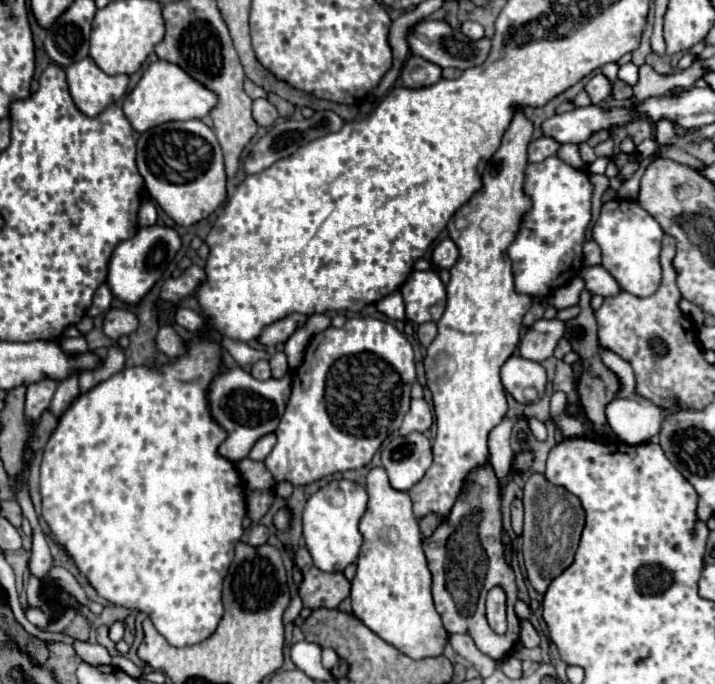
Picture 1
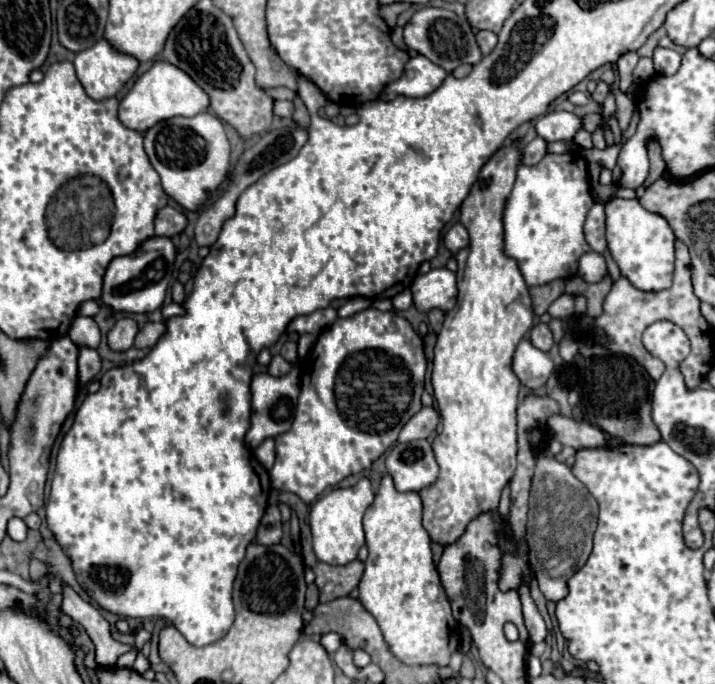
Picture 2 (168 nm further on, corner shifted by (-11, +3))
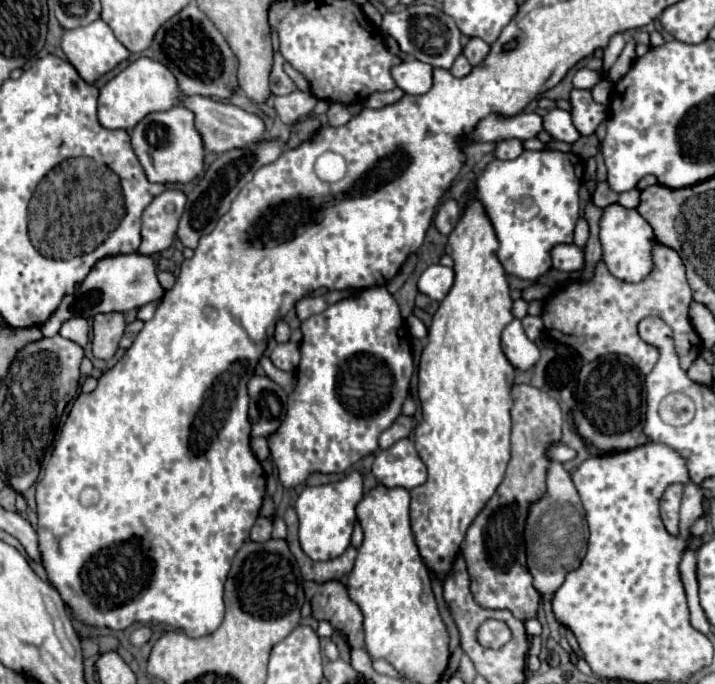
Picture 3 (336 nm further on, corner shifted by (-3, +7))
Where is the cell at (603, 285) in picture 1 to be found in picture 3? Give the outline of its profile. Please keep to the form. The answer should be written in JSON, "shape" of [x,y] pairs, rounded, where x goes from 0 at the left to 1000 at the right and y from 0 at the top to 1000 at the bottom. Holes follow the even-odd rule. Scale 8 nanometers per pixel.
{"shape":[[[780,357],[772,363],[772,392],[803,398],[817,389],[817,368],[806,357]]]}

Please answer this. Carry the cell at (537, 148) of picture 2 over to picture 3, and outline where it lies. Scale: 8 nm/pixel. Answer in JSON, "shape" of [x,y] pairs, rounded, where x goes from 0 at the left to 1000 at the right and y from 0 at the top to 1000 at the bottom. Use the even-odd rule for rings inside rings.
{"shape":[[[705,205],[705,208],[697,208],[694,216],[691,216],[691,225],[697,234],[719,234],[722,228],[730,225],[730,208],[727,205]]]}

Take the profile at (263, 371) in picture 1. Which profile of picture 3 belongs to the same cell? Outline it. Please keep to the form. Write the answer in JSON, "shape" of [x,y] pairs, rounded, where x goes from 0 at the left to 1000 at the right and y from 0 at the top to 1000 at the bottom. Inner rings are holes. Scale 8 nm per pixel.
{"shape":[[[411,500],[389,503],[389,506],[380,512],[378,526],[383,529],[386,538],[392,538],[392,541],[397,541],[397,544],[411,544],[411,541],[417,538],[417,529],[420,529],[417,503],[411,503]]]}

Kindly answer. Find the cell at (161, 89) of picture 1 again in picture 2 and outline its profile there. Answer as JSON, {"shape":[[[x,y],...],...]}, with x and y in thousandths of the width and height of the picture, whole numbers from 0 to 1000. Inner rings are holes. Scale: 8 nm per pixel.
{"shape":[[[224,88],[215,91],[215,96],[204,108],[199,108],[190,117],[187,129],[171,143],[165,170],[171,181],[176,181],[179,187],[204,193],[224,175],[235,175],[243,170],[274,170],[280,164],[288,164],[291,155],[294,155],[291,137],[257,102],[246,99],[243,94],[235,94],[232,88]]]}

